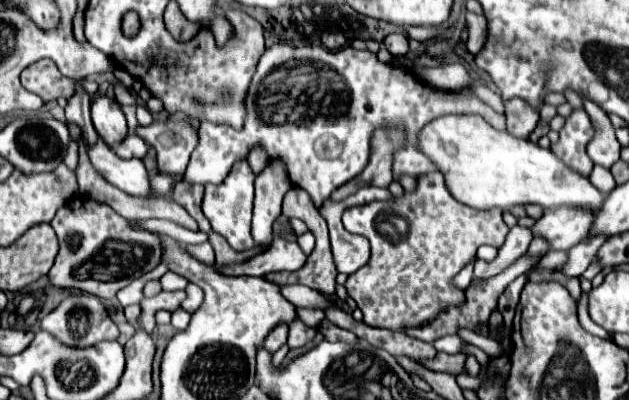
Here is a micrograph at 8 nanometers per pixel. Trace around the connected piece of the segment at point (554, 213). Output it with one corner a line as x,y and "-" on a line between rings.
548,209
532,227
534,237
548,239
552,249
572,249
572,245
580,243
588,229
592,227
592,213
584,213
584,209

